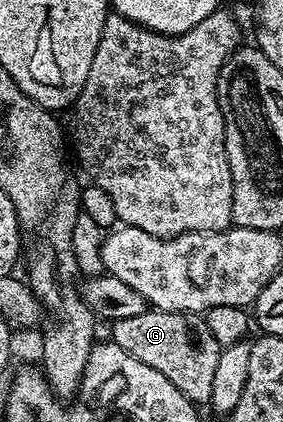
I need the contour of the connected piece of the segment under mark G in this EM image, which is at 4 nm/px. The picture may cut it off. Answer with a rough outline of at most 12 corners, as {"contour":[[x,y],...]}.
{"contour":[[200,314],[113,319],[111,341],[209,403],[221,344]]}

